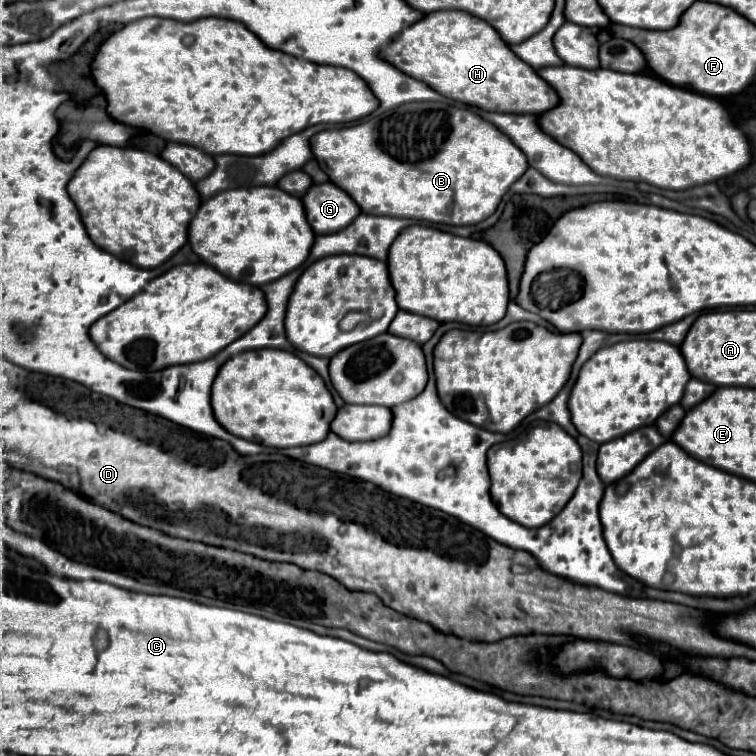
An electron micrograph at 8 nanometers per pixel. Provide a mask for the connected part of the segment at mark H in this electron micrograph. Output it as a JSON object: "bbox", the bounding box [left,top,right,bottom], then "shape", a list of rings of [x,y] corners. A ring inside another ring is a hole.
{"bbox":[382,11,560,115],"shape":[[[436,11],[424,15],[424,19],[406,27],[406,31],[398,35],[398,39],[386,45],[382,49],[382,57],[406,75],[424,81],[440,95],[450,97],[454,101],[462,101],[472,107],[480,107],[484,111],[542,115],[560,103],[558,93],[538,75],[536,69],[532,69],[528,63],[522,63],[522,59],[514,51],[510,51],[508,43],[504,43],[504,39],[494,27],[464,11]]]}

